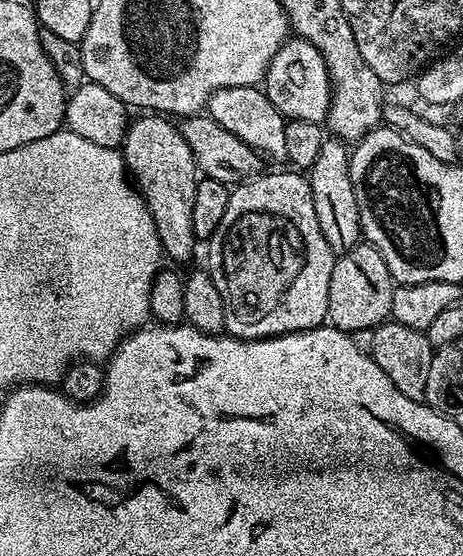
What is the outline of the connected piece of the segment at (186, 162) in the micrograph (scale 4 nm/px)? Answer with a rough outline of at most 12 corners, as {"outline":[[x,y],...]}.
{"outline":[[163,115],[128,124],[121,152],[164,254],[197,244],[197,170]]}

